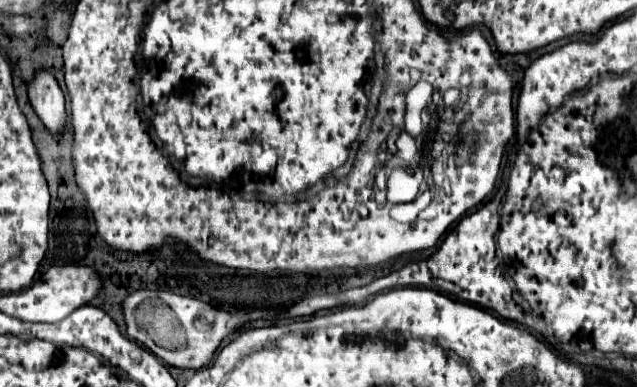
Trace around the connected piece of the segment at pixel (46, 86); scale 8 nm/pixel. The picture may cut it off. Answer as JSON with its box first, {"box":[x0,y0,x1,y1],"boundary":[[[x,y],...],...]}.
{"box":[29,69,65,133],"boundary":[[[37,69],[29,87],[29,101],[51,133],[59,133],[65,125],[65,99],[51,69]]]}

